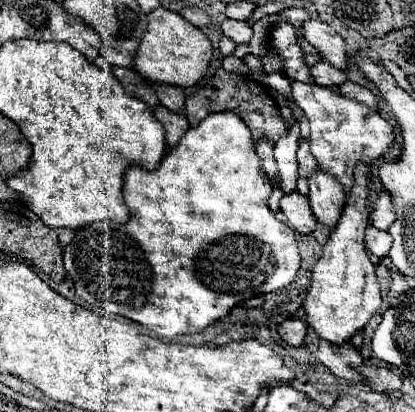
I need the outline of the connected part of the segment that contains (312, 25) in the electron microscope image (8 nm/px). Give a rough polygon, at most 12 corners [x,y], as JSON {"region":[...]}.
{"region":[[308,19],[302,31],[338,69],[348,69],[344,39],[322,21]]}

